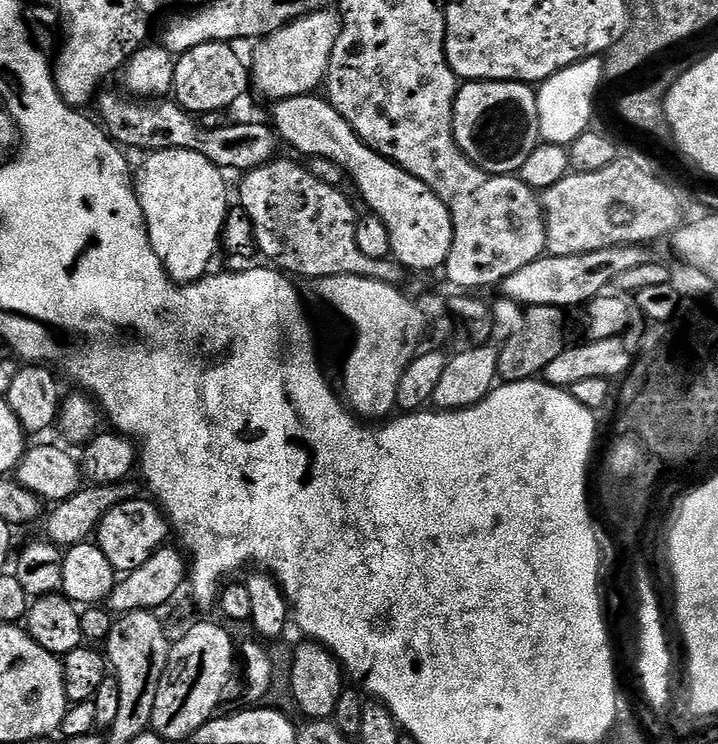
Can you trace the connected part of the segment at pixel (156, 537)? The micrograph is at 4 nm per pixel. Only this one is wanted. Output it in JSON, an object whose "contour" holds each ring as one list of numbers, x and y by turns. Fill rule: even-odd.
{"contour":[[133,498,124,500,114,510,110,510,100,519,94,532,94,542,106,554,110,566,117,574,127,574,138,570,158,549,165,547,170,540,170,525,164,509,151,499]]}

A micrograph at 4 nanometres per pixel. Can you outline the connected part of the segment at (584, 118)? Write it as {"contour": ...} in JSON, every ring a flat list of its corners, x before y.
{"contour":[[589,58,563,68,549,80,539,85,536,94,540,138,546,144,569,145,578,138,578,134,589,131,592,120,592,107,596,104,596,91,600,88,600,79,606,75,603,59]]}

